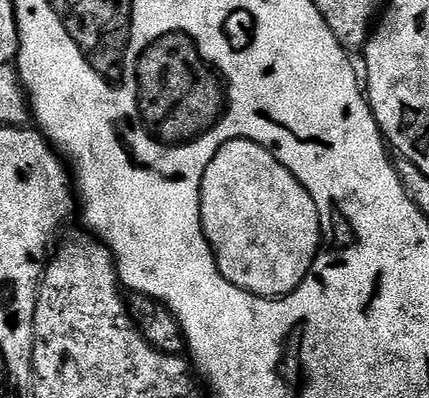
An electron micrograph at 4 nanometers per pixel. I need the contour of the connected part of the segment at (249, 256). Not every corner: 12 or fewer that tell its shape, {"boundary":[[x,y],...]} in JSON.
{"boundary":[[224,143],[200,187],[222,276],[290,295],[314,198],[265,147]]}

